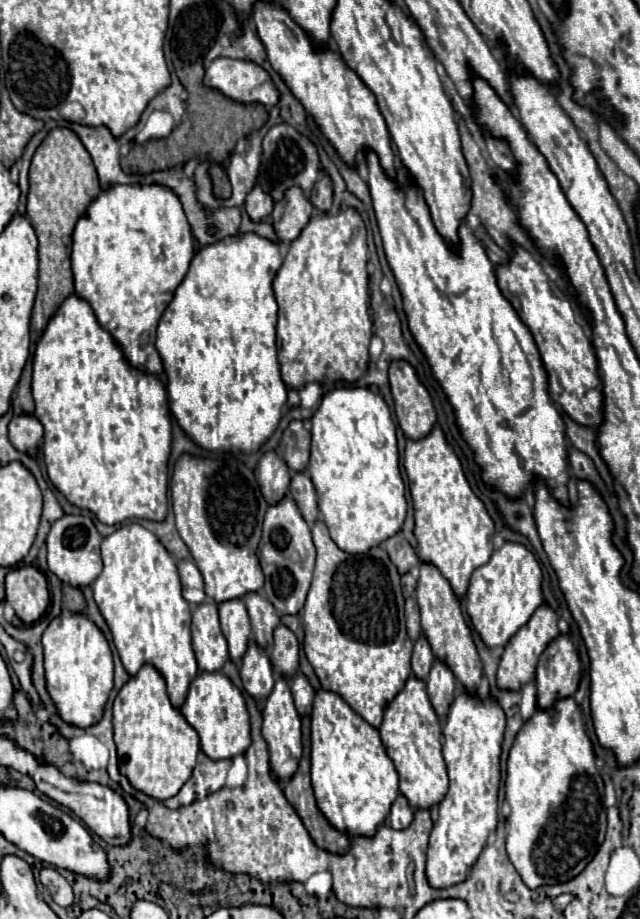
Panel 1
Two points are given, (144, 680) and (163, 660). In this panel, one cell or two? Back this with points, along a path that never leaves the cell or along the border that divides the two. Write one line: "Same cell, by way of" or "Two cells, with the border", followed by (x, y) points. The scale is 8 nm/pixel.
Two cells, with the border (131, 676), (136, 675), (145, 663), (151, 663), (165, 678), (167, 693), (171, 703), (175, 707), (180, 708)

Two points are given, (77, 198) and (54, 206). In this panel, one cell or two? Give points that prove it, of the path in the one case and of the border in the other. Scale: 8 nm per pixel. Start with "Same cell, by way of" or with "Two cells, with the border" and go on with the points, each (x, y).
Same cell, by way of (66, 195)

